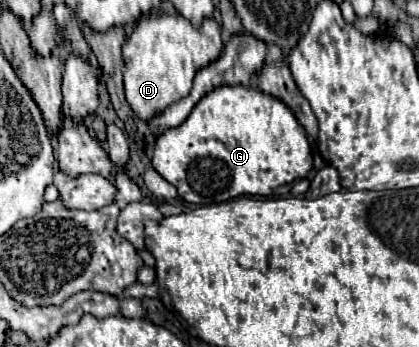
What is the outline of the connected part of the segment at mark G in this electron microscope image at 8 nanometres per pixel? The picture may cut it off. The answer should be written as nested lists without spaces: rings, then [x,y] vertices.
[[[221,86],[205,94],[183,124],[167,128],[157,136],[151,164],[177,188],[185,202],[207,206],[221,204],[237,196],[283,196],[295,180],[303,180],[307,176],[313,168],[313,158],[303,128],[281,100],[245,86]]]

